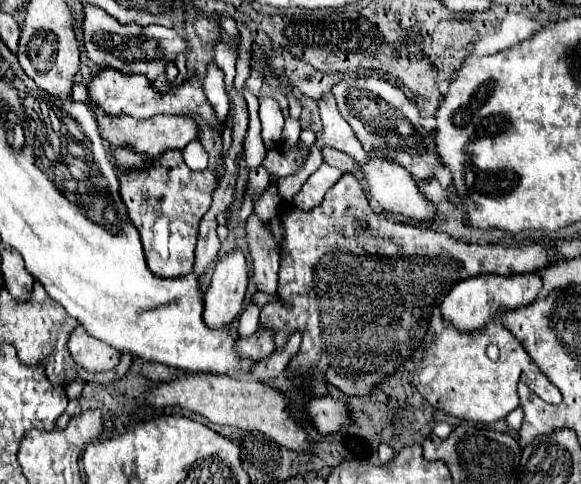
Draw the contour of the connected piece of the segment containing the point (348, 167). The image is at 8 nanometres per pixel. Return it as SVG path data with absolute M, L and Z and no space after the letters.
M331 146L321 148L321 154L323 154L323 162L325 164L335 166L341 172L349 172L349 174L359 174L361 176L361 164L353 156L345 154L345 152L337 150L337 148L331 148Z

